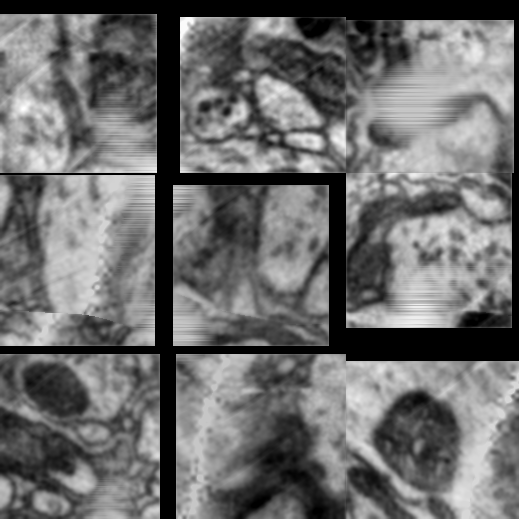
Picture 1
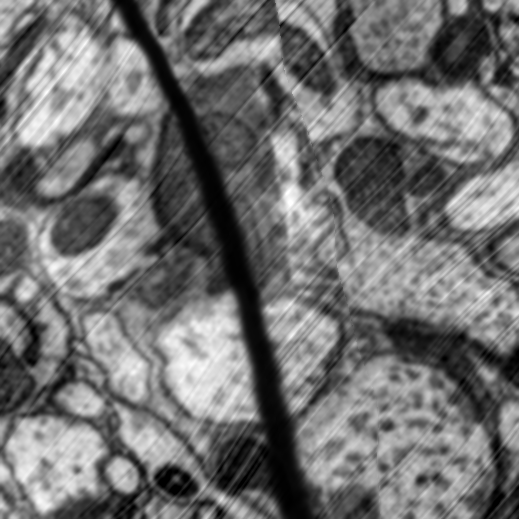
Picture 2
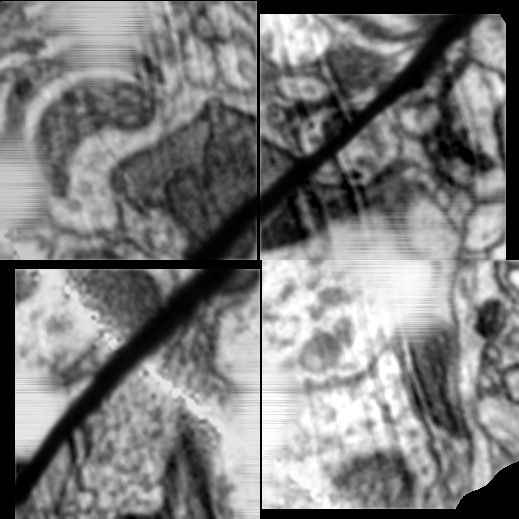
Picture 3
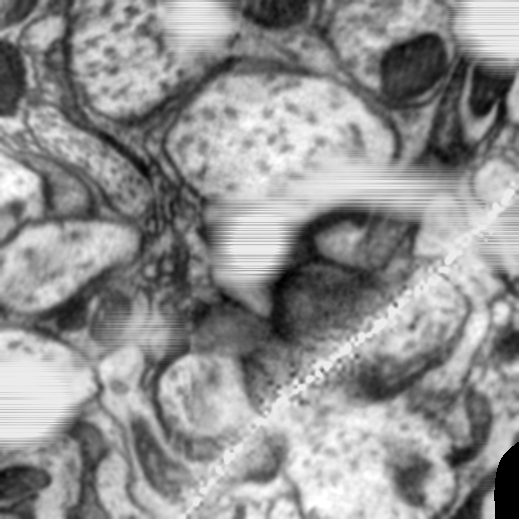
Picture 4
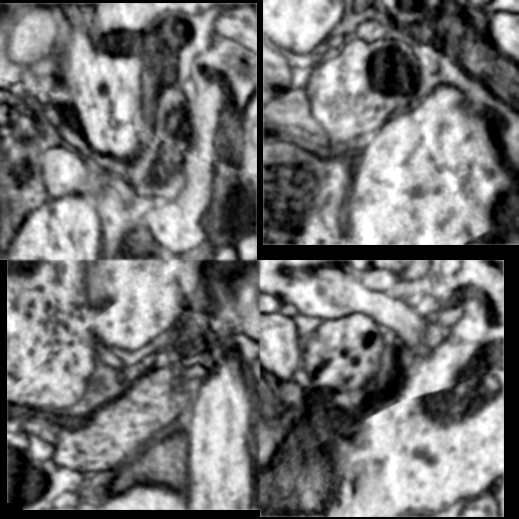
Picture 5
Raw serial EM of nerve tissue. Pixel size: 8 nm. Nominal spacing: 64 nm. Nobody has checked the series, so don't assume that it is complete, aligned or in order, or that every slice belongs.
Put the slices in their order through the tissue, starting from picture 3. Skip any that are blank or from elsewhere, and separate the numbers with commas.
3, 2, 4, 5, 1

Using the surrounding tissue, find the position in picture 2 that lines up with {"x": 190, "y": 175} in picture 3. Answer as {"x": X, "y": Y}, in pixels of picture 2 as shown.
{"x": 209, "y": 129}

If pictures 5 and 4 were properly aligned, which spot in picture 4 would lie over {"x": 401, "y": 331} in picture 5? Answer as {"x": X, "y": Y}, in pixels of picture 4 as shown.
{"x": 450, "y": 356}

